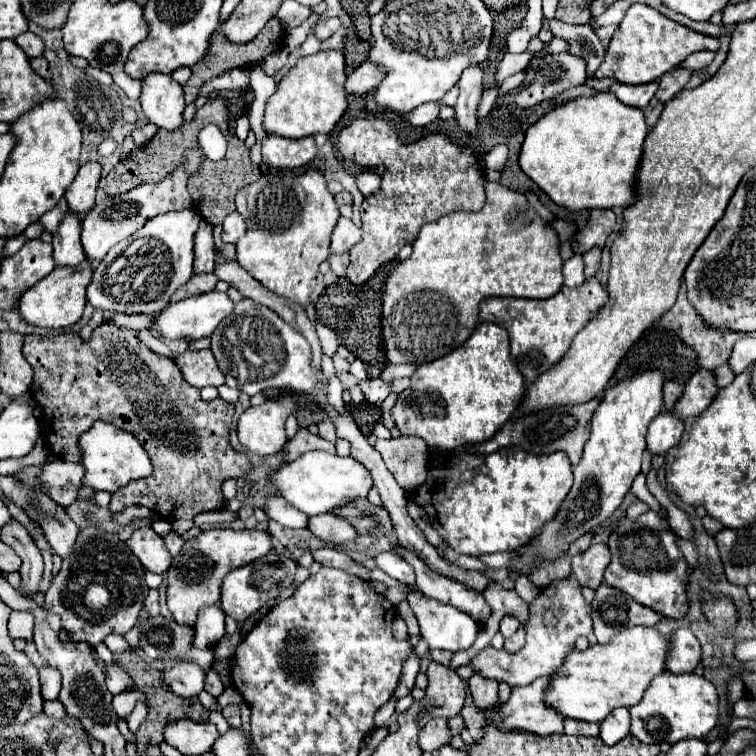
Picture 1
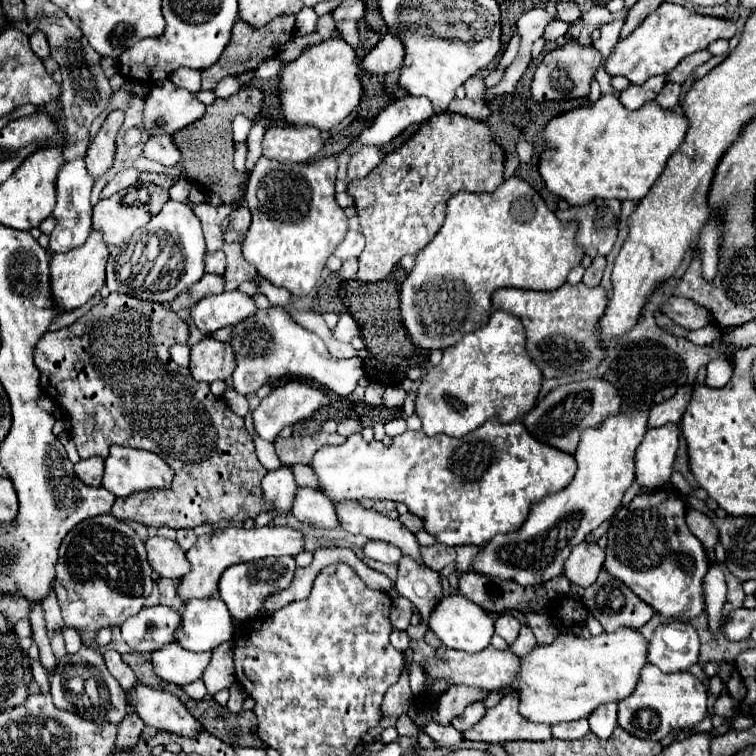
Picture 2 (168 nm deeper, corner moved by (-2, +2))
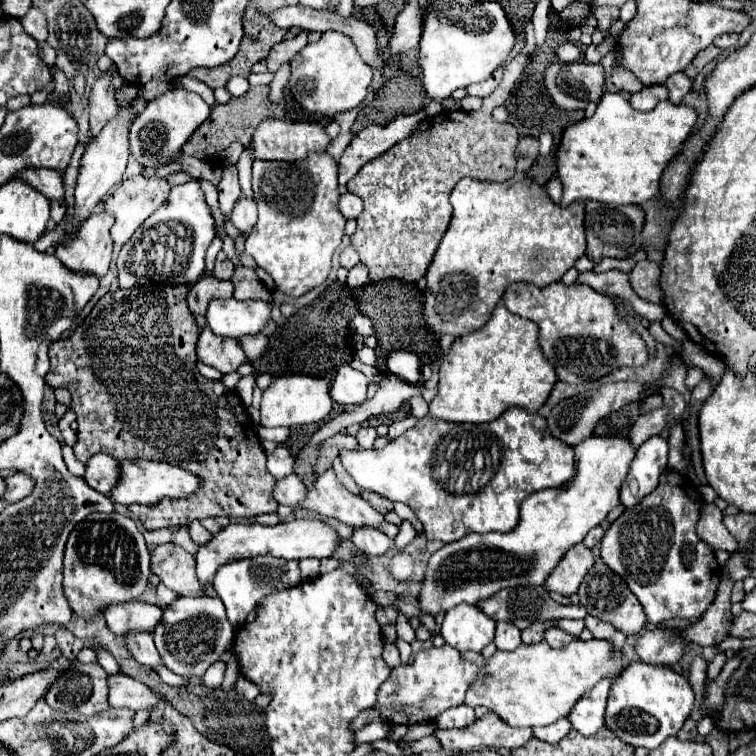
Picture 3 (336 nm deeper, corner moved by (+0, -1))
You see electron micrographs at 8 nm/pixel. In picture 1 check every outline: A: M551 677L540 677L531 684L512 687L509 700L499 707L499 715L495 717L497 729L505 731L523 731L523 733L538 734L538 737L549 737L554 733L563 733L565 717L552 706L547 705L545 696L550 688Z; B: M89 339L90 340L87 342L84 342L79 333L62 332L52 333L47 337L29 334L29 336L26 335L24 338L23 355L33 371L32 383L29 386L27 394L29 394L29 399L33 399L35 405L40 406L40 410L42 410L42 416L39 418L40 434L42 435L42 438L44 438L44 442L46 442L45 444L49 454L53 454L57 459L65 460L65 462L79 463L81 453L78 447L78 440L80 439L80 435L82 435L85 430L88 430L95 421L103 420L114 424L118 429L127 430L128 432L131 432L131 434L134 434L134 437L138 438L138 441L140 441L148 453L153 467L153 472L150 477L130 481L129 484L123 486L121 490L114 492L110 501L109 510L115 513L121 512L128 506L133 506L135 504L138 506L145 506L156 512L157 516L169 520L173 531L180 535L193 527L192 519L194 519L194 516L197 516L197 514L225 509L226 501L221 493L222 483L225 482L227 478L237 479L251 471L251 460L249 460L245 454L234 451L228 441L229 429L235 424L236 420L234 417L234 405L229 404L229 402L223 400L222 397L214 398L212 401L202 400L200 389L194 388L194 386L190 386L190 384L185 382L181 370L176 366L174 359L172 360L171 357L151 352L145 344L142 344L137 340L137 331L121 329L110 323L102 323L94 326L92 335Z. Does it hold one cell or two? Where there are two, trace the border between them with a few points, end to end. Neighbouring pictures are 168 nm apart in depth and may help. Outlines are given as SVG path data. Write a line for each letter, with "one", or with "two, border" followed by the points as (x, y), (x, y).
A: one
B: one

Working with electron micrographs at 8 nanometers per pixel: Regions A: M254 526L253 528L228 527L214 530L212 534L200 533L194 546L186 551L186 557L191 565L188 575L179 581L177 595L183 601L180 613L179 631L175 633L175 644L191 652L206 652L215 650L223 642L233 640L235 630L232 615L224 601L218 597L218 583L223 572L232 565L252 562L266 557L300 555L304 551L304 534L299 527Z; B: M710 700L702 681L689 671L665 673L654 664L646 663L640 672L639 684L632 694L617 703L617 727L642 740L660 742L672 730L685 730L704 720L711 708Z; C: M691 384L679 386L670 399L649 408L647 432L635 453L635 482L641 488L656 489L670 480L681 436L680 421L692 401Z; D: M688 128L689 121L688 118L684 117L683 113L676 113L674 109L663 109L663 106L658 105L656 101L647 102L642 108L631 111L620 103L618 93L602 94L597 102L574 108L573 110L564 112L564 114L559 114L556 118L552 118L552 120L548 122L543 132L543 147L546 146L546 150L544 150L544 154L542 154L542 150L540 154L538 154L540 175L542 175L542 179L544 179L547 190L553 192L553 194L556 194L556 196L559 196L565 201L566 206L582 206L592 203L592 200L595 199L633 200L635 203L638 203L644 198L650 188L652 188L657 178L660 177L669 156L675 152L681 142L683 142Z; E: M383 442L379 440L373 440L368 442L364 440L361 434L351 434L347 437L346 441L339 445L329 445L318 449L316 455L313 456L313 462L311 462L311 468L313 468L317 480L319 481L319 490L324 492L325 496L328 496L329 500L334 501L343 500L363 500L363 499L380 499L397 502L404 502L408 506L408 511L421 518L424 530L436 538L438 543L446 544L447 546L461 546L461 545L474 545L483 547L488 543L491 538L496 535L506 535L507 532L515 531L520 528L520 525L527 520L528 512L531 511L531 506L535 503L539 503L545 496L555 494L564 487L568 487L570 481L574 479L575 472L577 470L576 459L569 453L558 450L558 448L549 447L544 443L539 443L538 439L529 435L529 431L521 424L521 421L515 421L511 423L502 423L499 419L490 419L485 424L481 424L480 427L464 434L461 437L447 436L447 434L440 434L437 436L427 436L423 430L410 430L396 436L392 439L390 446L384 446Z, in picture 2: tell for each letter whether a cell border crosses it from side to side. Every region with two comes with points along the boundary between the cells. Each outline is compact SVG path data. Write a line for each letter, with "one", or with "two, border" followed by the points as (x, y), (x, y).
A: two, border (217, 596), (187, 599), (183, 603)
B: one
C: two, border (679, 423), (668, 422), (647, 429)
D: one
E: one

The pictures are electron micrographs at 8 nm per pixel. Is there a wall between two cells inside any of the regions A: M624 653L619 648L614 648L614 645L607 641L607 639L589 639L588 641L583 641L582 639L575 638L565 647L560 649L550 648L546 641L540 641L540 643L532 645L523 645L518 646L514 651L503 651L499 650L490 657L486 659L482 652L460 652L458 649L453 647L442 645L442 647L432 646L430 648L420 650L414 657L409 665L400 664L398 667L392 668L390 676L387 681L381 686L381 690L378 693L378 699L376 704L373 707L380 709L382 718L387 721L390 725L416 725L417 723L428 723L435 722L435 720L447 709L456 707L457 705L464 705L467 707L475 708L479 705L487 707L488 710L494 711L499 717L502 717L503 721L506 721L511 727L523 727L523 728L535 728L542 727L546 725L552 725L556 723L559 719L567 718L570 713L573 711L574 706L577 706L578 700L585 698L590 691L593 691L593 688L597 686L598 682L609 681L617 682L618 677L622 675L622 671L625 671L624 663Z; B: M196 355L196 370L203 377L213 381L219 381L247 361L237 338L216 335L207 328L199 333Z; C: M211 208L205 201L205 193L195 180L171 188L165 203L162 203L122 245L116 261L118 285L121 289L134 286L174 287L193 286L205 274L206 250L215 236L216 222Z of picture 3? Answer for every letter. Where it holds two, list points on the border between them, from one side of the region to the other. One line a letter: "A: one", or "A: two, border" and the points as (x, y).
A: two, border (487, 659), (480, 669), (478, 676), (465, 690), (463, 703)
B: two, border (197, 361), (200, 360), (204, 364), (216, 368), (223, 375)
C: one

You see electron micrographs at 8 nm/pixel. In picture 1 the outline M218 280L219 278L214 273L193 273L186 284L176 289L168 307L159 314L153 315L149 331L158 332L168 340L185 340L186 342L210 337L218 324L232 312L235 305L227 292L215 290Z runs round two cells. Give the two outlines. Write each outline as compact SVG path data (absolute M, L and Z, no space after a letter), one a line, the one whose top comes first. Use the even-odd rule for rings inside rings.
M193 273L193 276L186 284L176 289L176 292L171 296L171 302L179 302L197 294L215 290L218 280L219 278L214 273Z
M210 290L204 294L197 294L191 298L168 304L162 312L153 315L149 331L158 332L168 340L185 340L186 342L210 337L218 324L232 312L234 305L227 292Z

